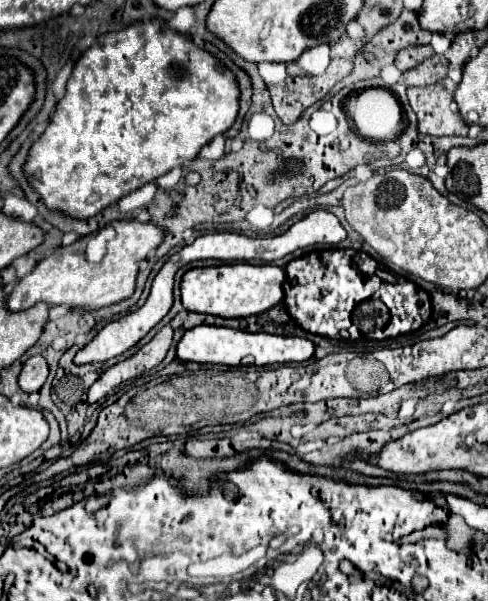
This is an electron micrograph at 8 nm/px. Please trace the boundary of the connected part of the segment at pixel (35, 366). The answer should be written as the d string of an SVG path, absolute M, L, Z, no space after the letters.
M33 356L23 364L23 370L19 374L19 388L27 394L39 392L41 386L45 384L45 378L49 374L47 362L41 360L41 356Z

